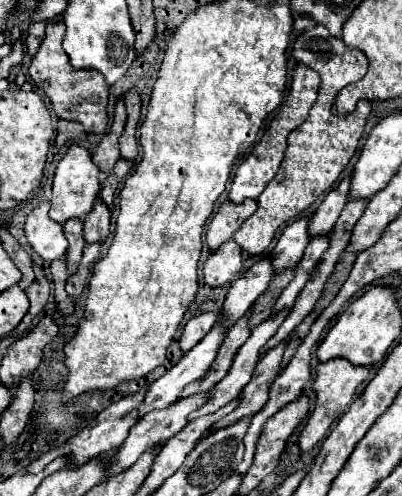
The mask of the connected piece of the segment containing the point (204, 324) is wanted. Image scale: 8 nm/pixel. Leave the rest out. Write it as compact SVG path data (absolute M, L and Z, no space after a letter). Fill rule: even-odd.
M200 313L196 317L192 317L184 331L182 331L182 337L180 337L180 349L186 353L190 351L212 327L214 323L218 321L218 313Z

